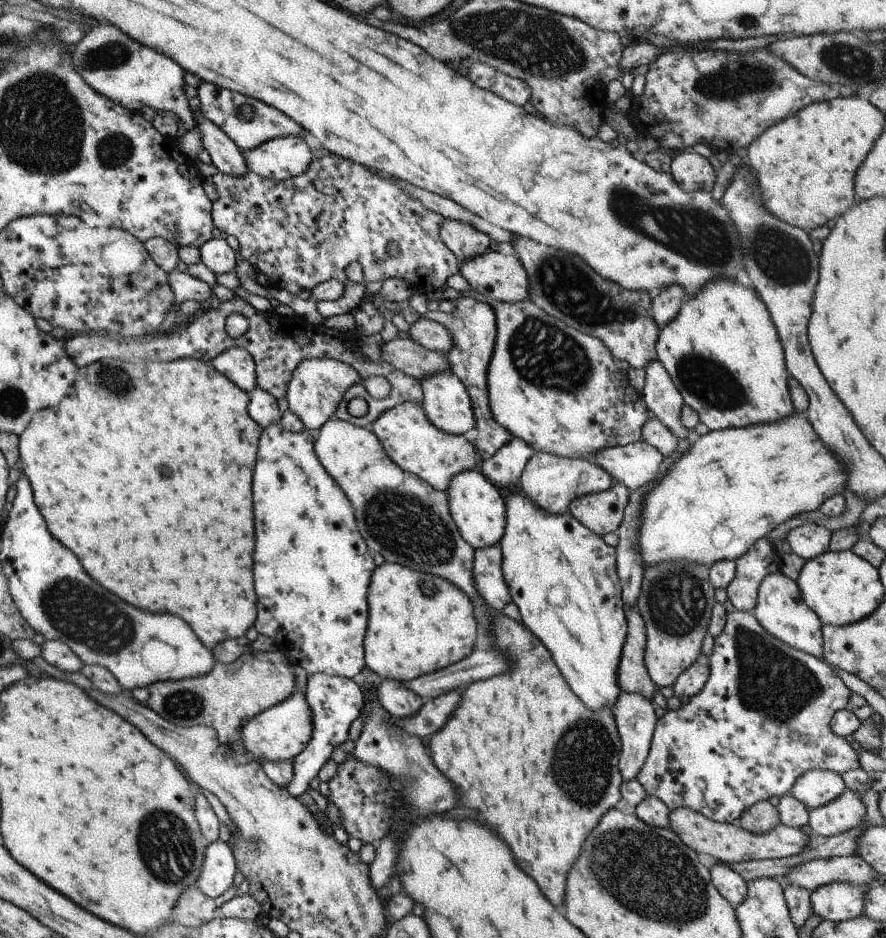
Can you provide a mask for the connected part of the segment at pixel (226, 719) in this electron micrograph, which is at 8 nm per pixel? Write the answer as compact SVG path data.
M249 650L231 664L215 661L207 674L151 684L147 687L149 698L143 704L177 727L211 726L220 744L238 747L241 728L263 710L289 698L294 686L290 663L278 650Z

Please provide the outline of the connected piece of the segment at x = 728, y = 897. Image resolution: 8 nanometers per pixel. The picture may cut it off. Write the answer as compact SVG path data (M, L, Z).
M717 863L713 864L708 870L714 889L719 892L722 898L725 898L726 902L729 902L731 907L735 908L741 902L745 902L747 884L737 872Z

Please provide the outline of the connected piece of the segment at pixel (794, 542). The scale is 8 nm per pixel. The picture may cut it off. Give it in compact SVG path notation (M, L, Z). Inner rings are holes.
M803 524L785 534L789 550L804 561L811 560L827 551L830 532L815 524Z

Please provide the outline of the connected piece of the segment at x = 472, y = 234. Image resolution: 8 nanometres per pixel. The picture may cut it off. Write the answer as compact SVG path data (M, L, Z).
M443 219L439 226L439 238L458 262L481 256L489 249L487 234L457 220Z

